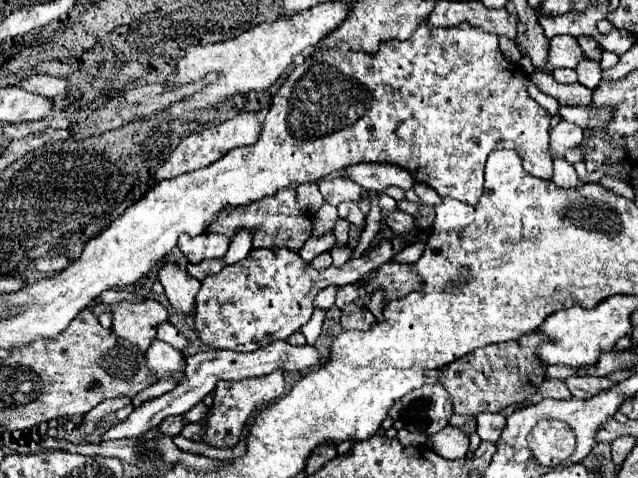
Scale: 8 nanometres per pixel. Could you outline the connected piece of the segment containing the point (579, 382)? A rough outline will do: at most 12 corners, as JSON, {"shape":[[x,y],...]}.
{"shape":[[568,377],[564,381],[578,399],[610,389],[608,377]]}

